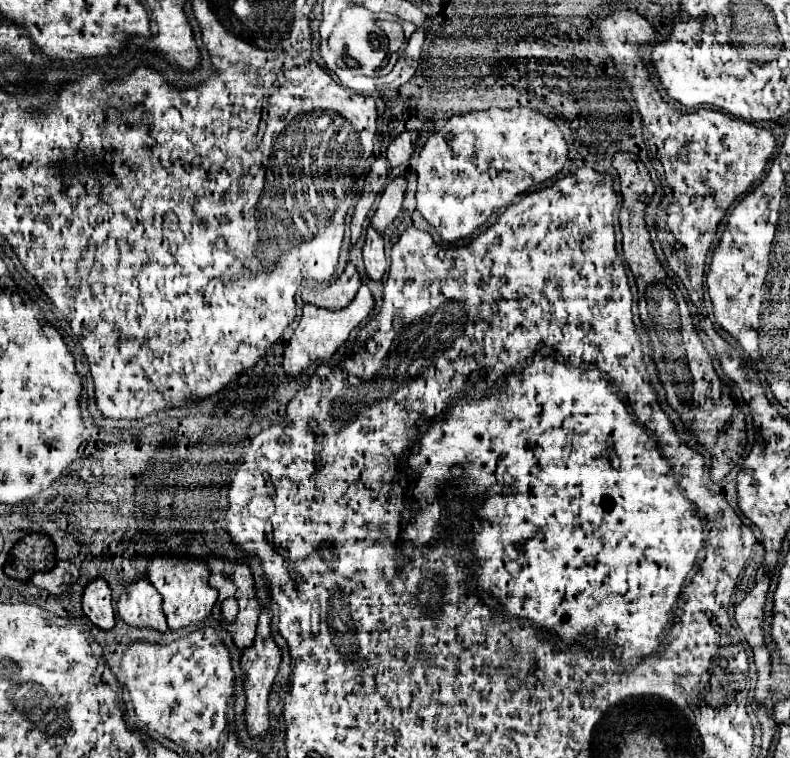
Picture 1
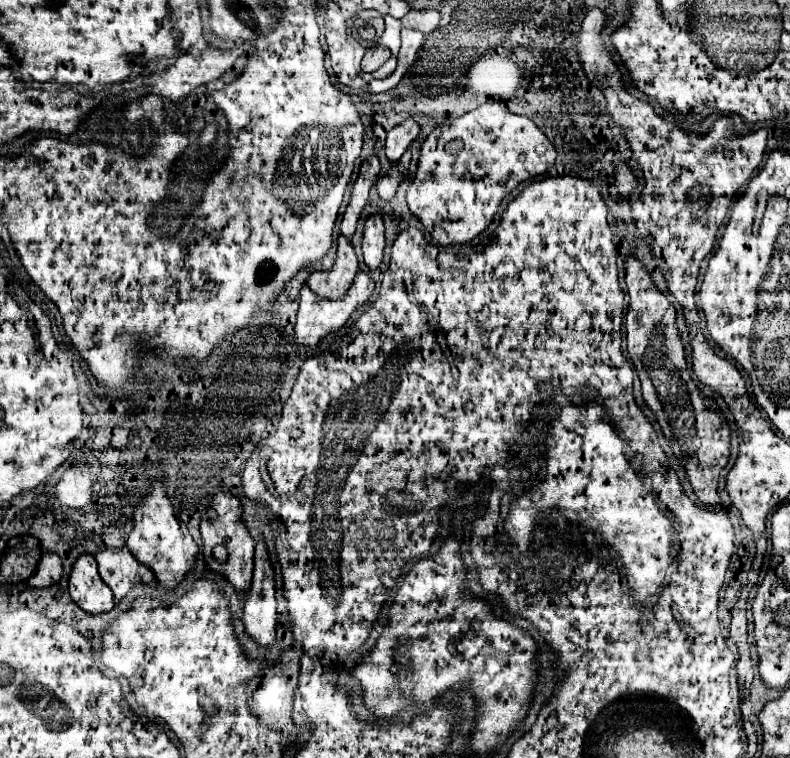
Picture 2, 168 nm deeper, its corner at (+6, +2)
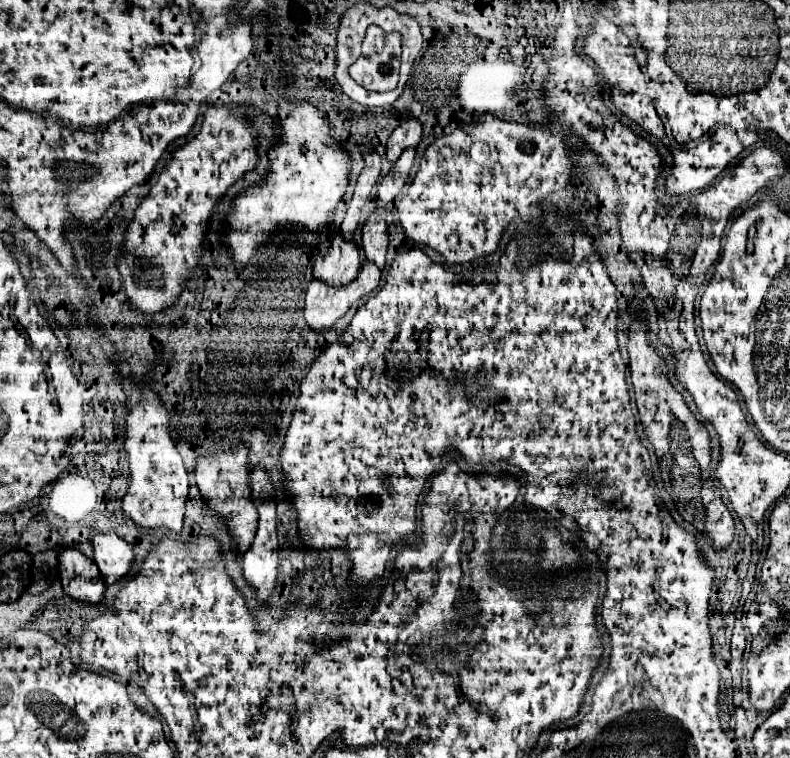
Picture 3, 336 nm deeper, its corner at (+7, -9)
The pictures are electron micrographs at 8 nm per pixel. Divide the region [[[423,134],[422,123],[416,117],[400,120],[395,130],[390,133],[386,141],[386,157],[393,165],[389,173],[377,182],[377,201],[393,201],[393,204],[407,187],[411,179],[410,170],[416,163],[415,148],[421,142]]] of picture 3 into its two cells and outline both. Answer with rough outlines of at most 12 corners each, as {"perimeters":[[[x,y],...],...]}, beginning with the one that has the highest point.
{"perimeters":[[[416,117],[400,120],[386,141],[395,164],[403,150],[417,148],[424,134]],[[415,148],[403,150],[377,182],[377,201],[397,201],[411,179]]]}

